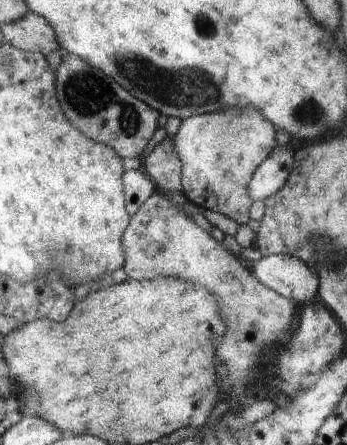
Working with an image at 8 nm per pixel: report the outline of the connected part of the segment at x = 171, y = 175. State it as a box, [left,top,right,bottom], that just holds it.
[142,137,182,192]

